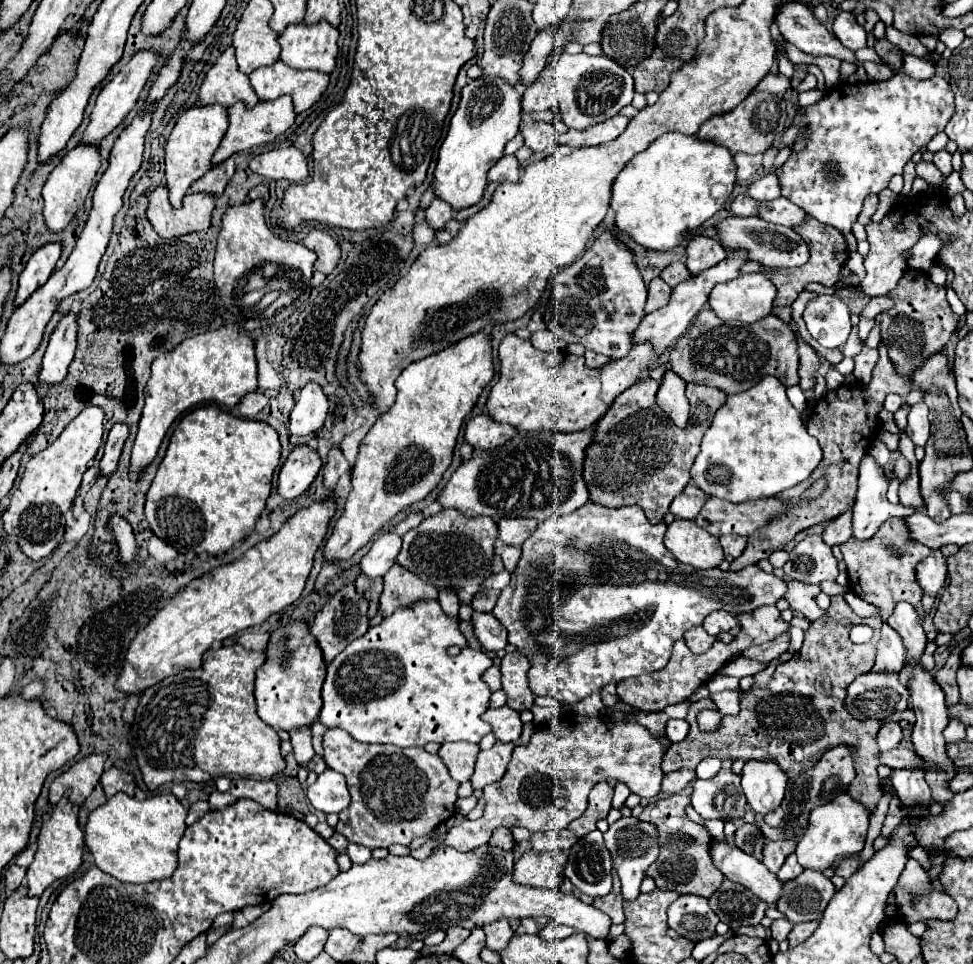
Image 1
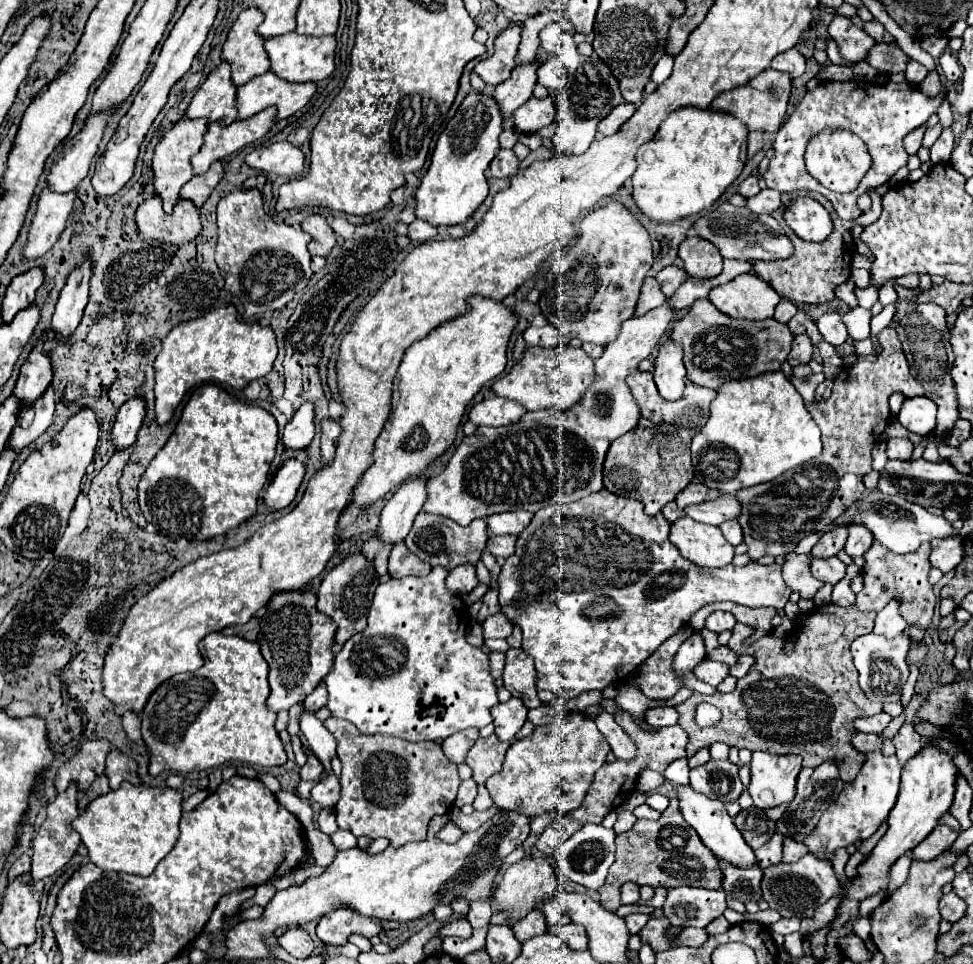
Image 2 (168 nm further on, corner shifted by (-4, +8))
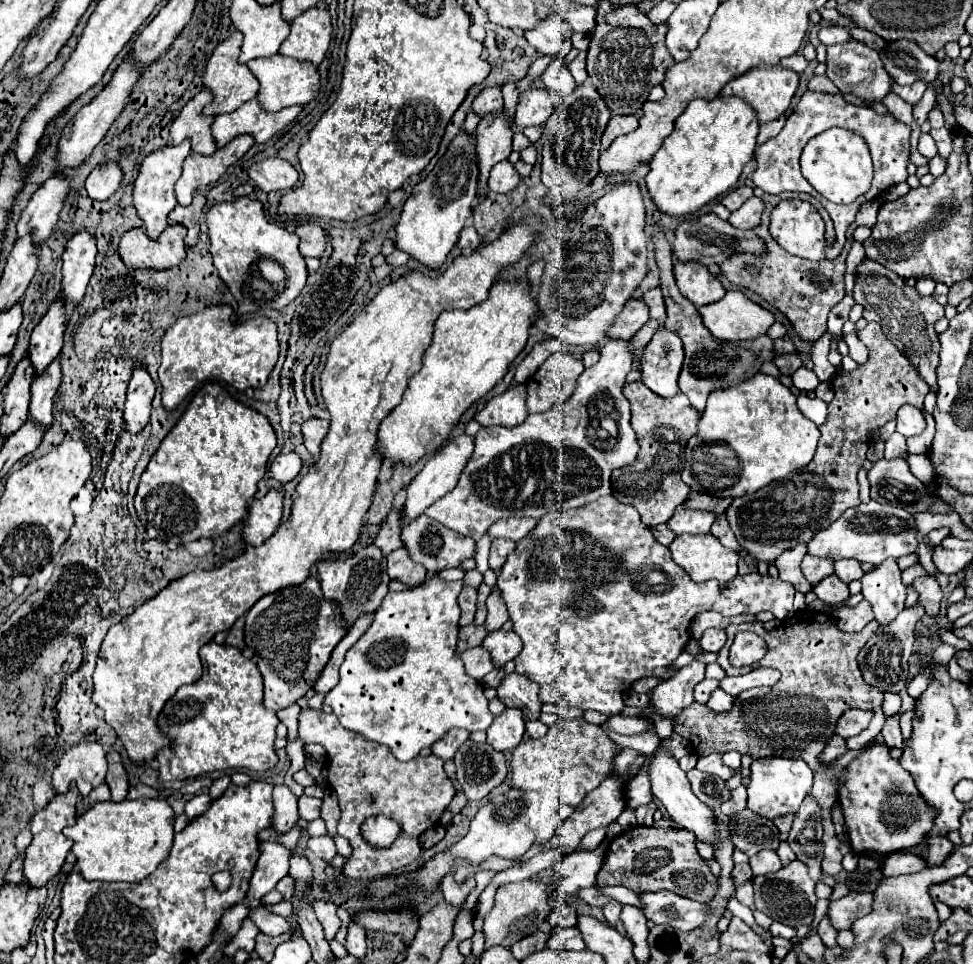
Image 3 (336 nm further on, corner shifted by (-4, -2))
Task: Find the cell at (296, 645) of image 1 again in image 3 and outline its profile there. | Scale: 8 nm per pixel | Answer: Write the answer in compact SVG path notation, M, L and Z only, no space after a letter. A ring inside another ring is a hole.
M312 577L256 601L246 613L244 635L258 657L256 665L264 677L264 707L276 713L304 697L346 631L340 607L324 599L320 583Z

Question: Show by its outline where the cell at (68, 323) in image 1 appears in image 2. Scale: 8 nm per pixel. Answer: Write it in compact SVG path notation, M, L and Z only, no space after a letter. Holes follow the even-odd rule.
M84 255L84 263L74 267L74 271L66 279L64 289L60 291L56 311L52 317L52 329L62 339L68 339L82 319L82 311L88 303L90 275L92 275L92 263L90 257Z

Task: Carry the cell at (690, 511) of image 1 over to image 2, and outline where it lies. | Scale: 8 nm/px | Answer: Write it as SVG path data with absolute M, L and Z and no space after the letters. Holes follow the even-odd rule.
M692 481L678 497L676 497L676 503L680 509L684 509L686 505L694 505L694 503L704 503L704 501L710 501L710 499L716 499L720 497L722 493L720 491L714 491L714 489L708 489L704 487L700 481Z

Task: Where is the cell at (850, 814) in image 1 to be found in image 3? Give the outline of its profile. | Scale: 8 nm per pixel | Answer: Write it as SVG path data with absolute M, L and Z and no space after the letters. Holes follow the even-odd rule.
M872 745L870 751L862 753L858 759L854 759L846 767L846 775L848 775L848 779L838 793L838 801L842 807L848 835L850 835L850 845L856 853L868 853L868 851L892 853L892 851L906 849L906 847L912 847L912 845L918 845L924 841L926 833L932 829L934 813L924 803L920 793L916 791L910 773L902 769L898 759L892 759L888 755L888 745Z

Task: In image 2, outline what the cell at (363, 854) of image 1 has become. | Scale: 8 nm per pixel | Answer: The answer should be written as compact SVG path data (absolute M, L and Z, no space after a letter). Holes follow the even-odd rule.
M340 829L330 835L330 841L332 841L332 845L334 845L336 849L350 849L350 847L356 847L356 837L354 837L352 833L340 831Z

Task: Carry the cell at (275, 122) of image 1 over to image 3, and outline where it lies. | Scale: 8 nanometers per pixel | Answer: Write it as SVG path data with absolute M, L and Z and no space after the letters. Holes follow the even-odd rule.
M240 135L208 157L200 157L198 153L190 153L184 161L182 177L178 179L178 183L174 187L178 203L188 205L192 201L192 195L196 189L202 189L202 187L216 183L226 173L226 169L232 163L236 163L252 145L254 145L252 135Z

